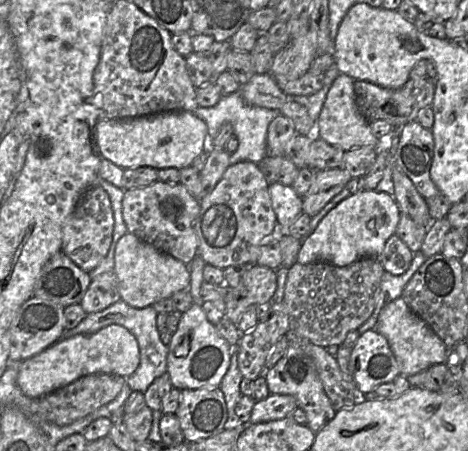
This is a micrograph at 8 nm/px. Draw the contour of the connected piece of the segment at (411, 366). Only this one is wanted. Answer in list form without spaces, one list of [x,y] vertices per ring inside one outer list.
[[[401,297],[382,308],[375,330],[387,339],[398,362],[400,375],[413,376],[429,369],[431,366],[445,363],[447,354],[445,344],[426,322],[410,310]]]

